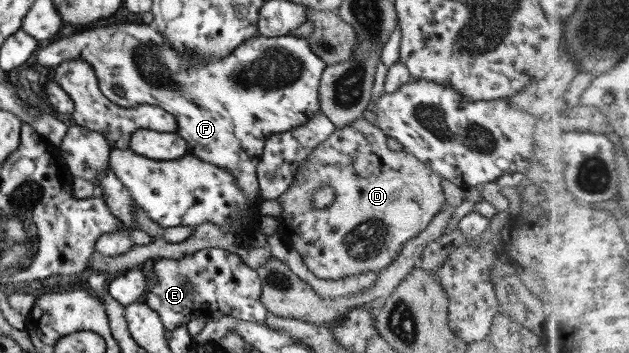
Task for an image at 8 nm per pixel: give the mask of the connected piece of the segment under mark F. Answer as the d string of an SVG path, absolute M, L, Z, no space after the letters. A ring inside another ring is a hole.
M138 21L135 24L123 23L80 30L70 37L48 42L45 47L39 47L33 56L35 65L47 67L65 60L77 61L79 58L93 68L99 90L114 105L123 108L153 105L169 113L175 119L176 134L186 141L189 151L201 158L201 161L229 170L251 204L263 200L256 180L256 165L265 138L304 125L320 113L318 85L325 64L309 50L306 39L288 34L280 37L255 35L237 45L231 53L226 53L220 61L203 62L197 58L191 60L195 56L189 52L182 57L153 26ZM115 89L121 89L123 95L117 95Z

